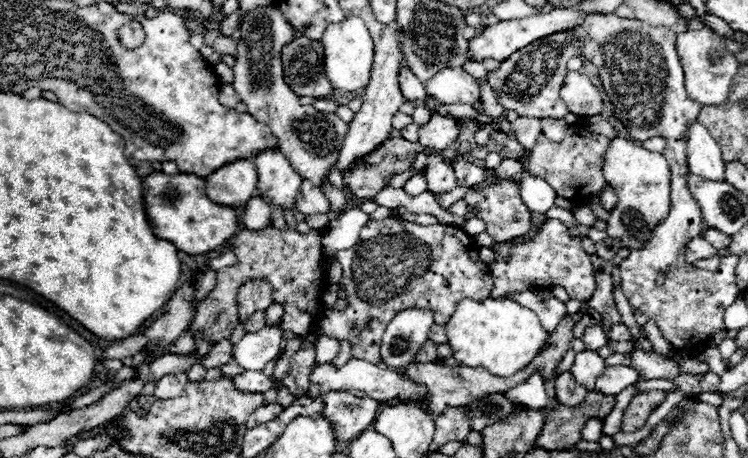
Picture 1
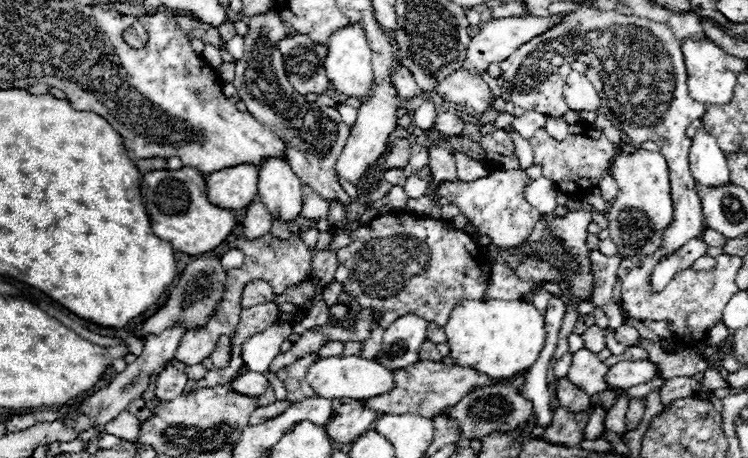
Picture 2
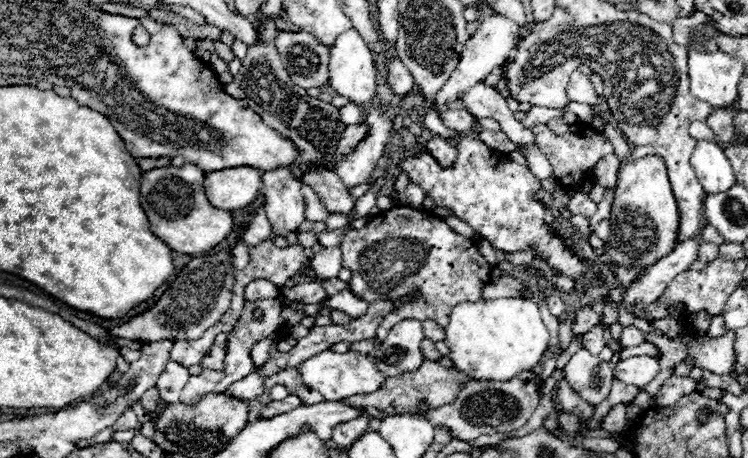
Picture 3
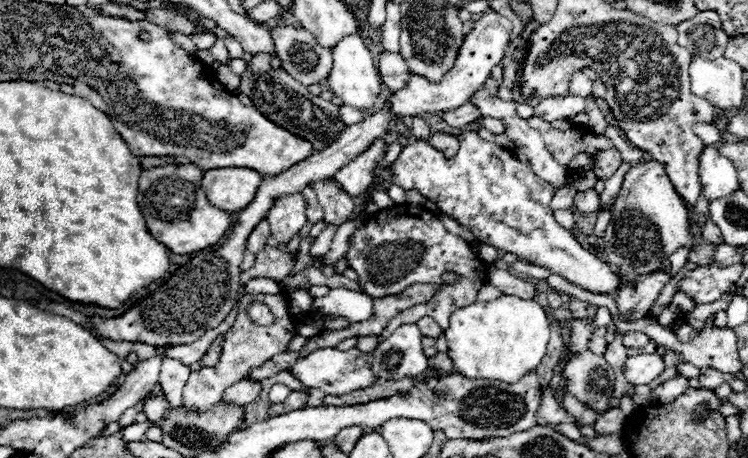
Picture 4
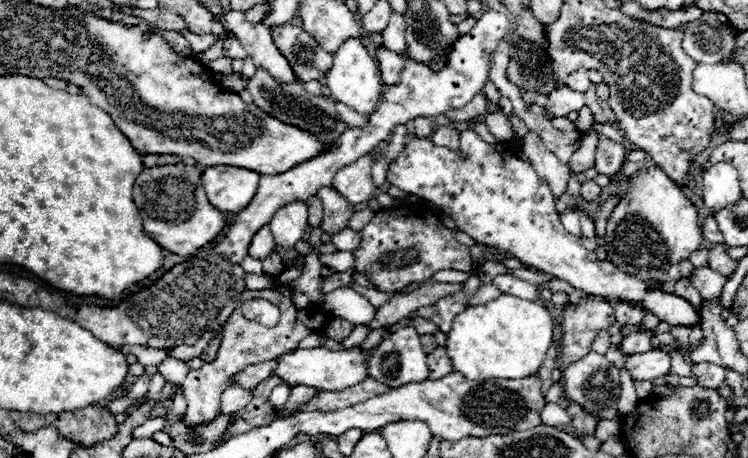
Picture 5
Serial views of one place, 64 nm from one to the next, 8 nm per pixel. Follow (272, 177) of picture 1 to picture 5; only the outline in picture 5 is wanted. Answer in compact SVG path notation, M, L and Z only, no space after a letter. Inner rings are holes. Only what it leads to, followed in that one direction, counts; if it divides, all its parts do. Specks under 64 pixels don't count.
M294 202L284 206L270 220L270 230L278 246L292 250L304 236L308 228L308 206L304 202Z

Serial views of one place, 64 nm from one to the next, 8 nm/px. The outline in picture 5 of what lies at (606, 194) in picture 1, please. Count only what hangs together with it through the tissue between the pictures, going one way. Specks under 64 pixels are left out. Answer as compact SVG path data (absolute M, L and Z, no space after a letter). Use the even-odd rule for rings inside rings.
M598 134L598 146L596 146L596 164L594 168L600 174L612 176L620 170L624 164L624 146L606 138L604 134Z

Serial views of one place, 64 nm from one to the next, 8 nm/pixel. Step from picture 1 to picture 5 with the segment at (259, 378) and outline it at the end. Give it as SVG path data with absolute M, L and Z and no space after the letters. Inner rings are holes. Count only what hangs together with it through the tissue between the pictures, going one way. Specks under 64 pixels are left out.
M228 386L220 396L220 412L222 414L236 414L250 402L250 390L238 390L238 386Z

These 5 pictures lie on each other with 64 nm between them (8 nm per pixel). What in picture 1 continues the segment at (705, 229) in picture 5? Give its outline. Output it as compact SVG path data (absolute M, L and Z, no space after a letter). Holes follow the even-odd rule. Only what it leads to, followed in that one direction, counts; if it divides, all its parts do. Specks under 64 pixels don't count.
M708 228L702 236L704 236L704 240L710 242L714 248L726 248L726 246L730 244L730 236L726 236L726 234L722 234L722 232L714 230L714 228Z

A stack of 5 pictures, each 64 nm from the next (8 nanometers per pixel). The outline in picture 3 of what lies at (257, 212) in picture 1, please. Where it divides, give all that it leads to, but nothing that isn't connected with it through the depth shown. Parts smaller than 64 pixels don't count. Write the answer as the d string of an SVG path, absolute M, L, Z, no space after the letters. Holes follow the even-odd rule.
M258 210L258 218L254 218L254 222L250 222L250 226L246 228L242 240L244 240L250 248L254 248L254 246L258 246L260 242L268 240L270 234L272 234L272 226L270 226L268 218L266 218L264 210Z

